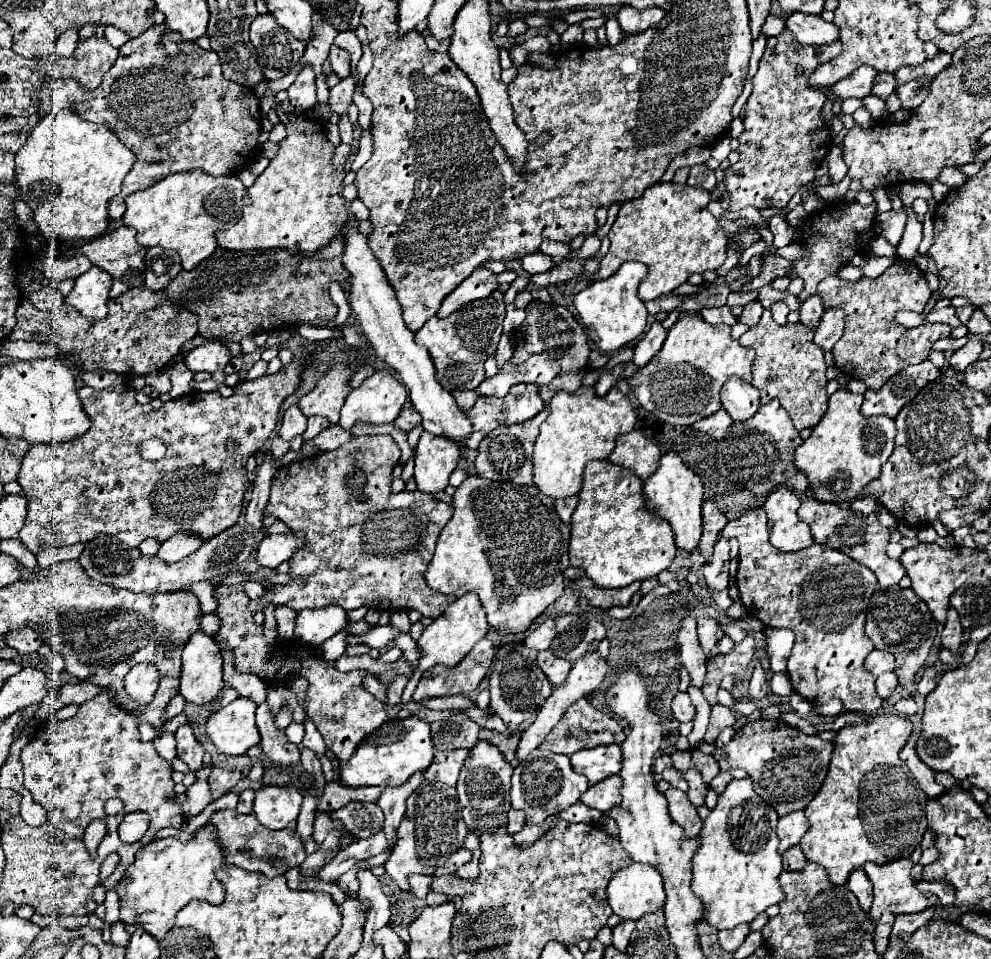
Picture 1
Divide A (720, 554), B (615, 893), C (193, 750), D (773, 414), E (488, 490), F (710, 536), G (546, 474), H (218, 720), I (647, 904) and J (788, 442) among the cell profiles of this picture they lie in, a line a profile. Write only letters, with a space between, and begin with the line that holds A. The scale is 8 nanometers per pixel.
A
B I
C
D J
E
F
G
H

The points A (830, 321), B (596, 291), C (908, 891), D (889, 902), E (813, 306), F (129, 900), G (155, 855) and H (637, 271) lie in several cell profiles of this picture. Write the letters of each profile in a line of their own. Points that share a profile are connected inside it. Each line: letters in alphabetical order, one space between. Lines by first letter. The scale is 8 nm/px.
A
B H
C D
E
F G

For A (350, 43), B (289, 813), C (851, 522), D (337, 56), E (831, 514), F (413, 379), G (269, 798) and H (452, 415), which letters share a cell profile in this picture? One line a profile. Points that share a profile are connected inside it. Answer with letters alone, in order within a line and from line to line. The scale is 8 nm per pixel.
A
B G
C E
D
F H

